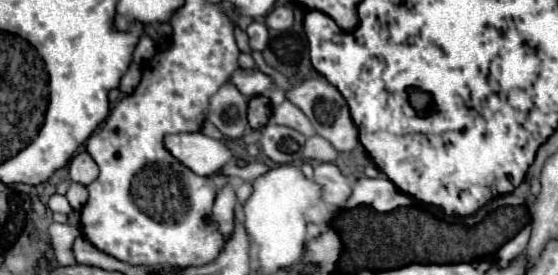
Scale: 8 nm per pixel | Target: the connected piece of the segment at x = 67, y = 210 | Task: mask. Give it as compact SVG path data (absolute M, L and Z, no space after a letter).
M53 194L53 196L49 198L49 208L51 208L53 212L61 212L61 214L67 214L67 216L73 212L69 200L67 200L65 196L61 196L61 194Z

